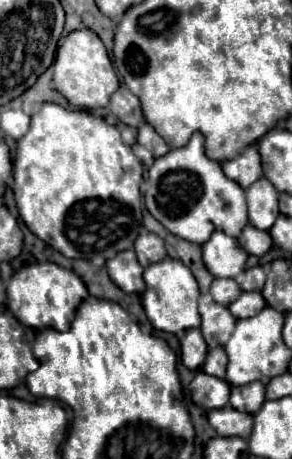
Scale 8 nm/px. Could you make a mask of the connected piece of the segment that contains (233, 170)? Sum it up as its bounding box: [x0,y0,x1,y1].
[221,145,261,189]

